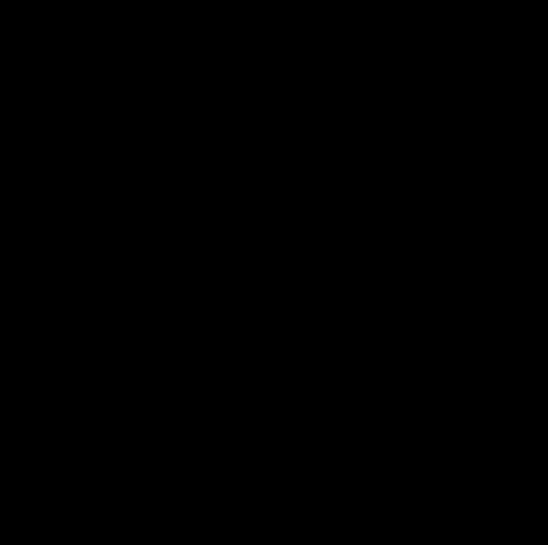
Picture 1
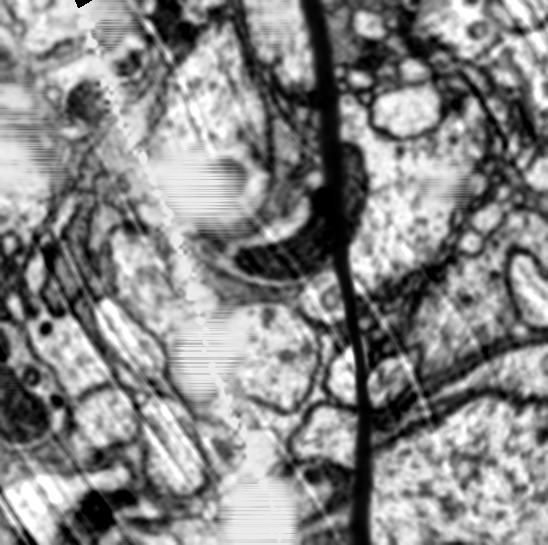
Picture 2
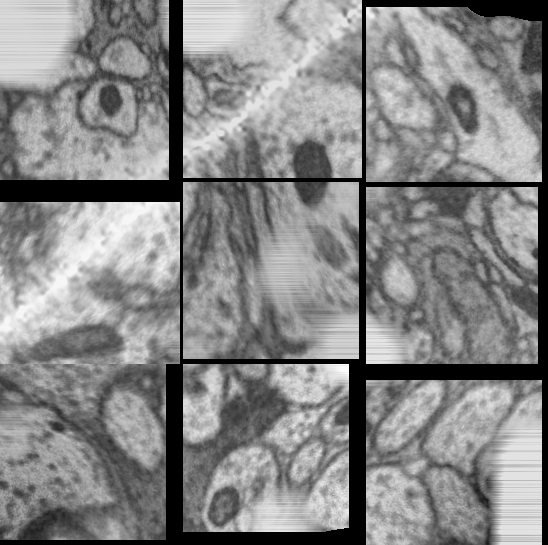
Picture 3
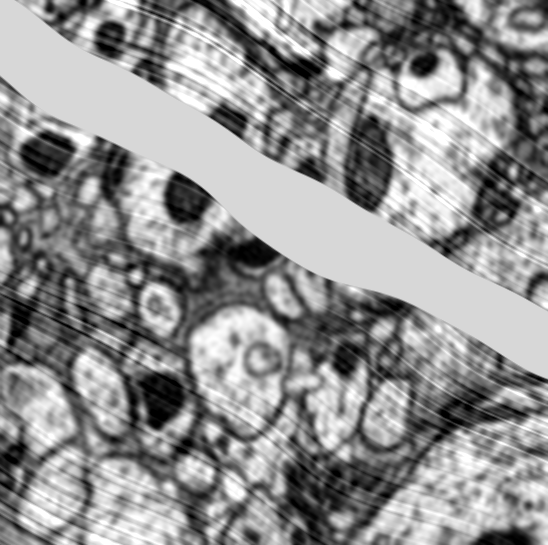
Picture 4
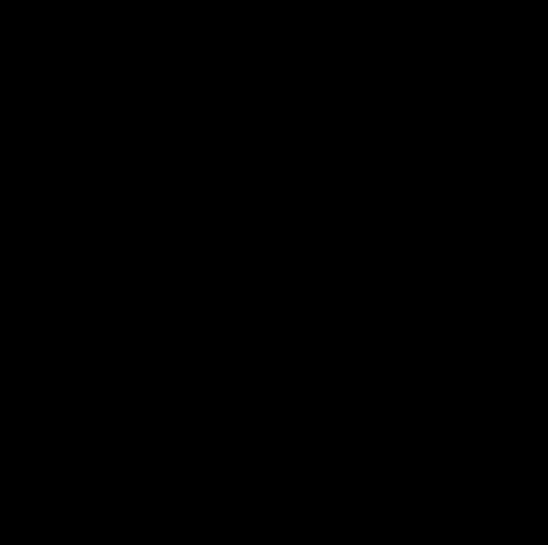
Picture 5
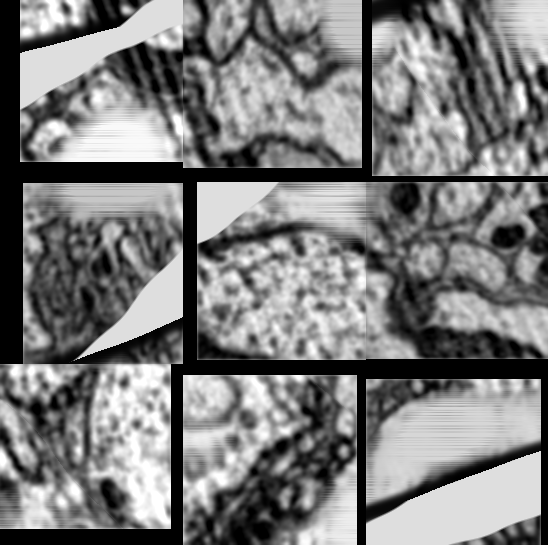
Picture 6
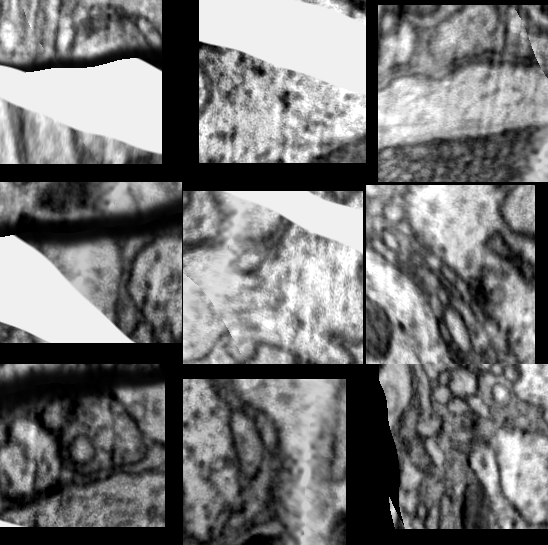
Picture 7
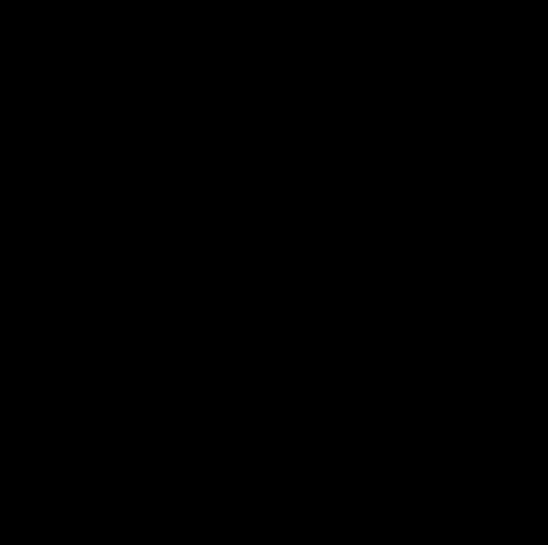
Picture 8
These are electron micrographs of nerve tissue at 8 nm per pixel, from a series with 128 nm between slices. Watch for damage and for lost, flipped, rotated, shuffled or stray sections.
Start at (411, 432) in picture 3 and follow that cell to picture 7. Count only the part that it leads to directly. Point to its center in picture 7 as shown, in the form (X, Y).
(47, 144)

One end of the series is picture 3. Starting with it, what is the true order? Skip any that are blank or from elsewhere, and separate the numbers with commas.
3, 4, 2, 6, 7

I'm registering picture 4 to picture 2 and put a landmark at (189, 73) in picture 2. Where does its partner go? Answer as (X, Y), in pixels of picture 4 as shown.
(175, 35)

